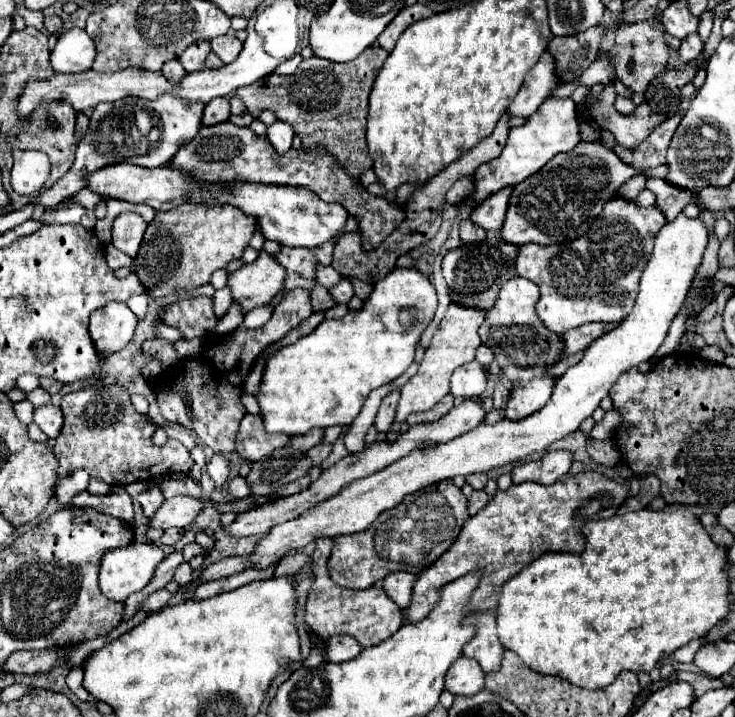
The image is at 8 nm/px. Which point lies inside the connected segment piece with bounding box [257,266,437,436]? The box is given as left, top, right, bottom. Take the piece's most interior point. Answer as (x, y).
(323, 379)

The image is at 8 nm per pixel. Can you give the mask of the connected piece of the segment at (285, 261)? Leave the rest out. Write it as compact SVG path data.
M333 238L333 242L325 242L325 246L317 246L317 250L301 250L301 248L281 246L277 256L273 256L287 272L281 292L289 292L293 288L313 290L317 284L315 282L317 262L321 262L323 266L331 264L335 242L337 242L337 238Z

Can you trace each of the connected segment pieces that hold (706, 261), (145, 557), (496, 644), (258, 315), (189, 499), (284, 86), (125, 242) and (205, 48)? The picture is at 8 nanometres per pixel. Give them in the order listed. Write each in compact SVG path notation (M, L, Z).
M709 232L709 244L705 248L705 256L703 256L703 264L697 270L697 274L715 274L719 270L719 262L717 262L717 250L719 250L719 240L715 236L715 232Z
M131 542L125 548L117 548L117 550L107 552L101 560L101 572L99 572L99 586L101 586L103 596L107 596L109 600L115 600L115 602L125 602L127 596L143 590L149 584L149 580L155 574L157 564L163 558L165 558L163 550L153 542L147 542L147 544Z
M483 612L483 614L469 614L465 624L475 626L473 638L463 646L463 656L475 658L481 666L481 670L495 672L501 666L503 658L503 644L497 638L497 626L495 626L495 614L493 612Z
M271 304L257 306L257 308L253 308L253 310L247 314L247 318L243 320L243 324L241 324L241 326L249 328L249 330L259 328L259 326L263 326L263 324L271 318L271 314L273 314L273 306L271 306Z
M175 496L163 502L163 506L157 510L157 514L149 520L149 528L185 528L189 526L205 508L203 498L193 496Z
M369 46L369 50L357 58L357 62L347 64L327 62L311 56L299 64L295 74L269 76L261 82L255 82L253 86L239 88L237 96L245 102L245 112L249 112L253 118L259 118L263 110L273 110L279 120L289 122L295 128L297 136L303 140L305 150L313 150L323 144L353 178L359 178L373 166L365 146L365 122L369 94L385 60L387 52L375 46Z
M121 212L113 222L113 242L111 244L133 258L139 250L145 228L147 228L147 222L139 214Z
M209 41L193 42L193 46L189 46L185 50L185 54L181 54L179 62L183 64L183 68L187 72L197 72L197 70L205 68L205 58L207 58L209 52L211 52Z

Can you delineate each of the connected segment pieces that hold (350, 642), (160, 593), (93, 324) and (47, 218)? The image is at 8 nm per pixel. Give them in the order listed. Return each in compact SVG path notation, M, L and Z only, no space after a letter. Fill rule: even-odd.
M347 634L341 636L333 636L327 640L327 660L329 662L347 662L353 660L363 648L357 644L355 638L349 638Z
M161 588L161 590L155 591L155 594L149 594L149 598L147 598L147 602L145 602L147 608L139 608L139 610L141 610L141 612L147 612L147 614L157 612L157 610L161 610L163 606L167 606L169 598L171 598L170 592L167 592L165 588Z
M109 302L101 310L95 310L89 318L89 336L103 358L119 352L129 344L137 326L137 316L123 302Z
M69 200L57 204L57 208L53 212L43 212L39 222L45 222L45 224L81 224L85 228L93 228L97 218L95 218L95 212L93 210L87 210L85 206L81 204L75 204Z

